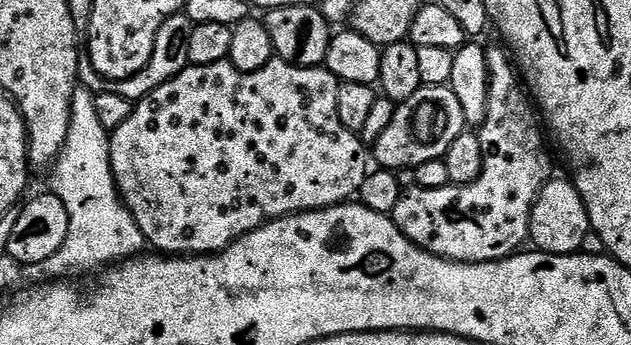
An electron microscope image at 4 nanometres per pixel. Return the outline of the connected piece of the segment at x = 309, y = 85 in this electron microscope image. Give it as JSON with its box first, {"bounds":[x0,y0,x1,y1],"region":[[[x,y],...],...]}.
{"bounds":[111,57,370,256],"region":[[[273,57],[266,68],[258,72],[238,72],[232,63],[225,60],[205,66],[188,65],[181,74],[174,76],[166,84],[154,88],[145,98],[133,105],[132,115],[118,129],[111,131],[112,171],[124,206],[134,216],[138,228],[144,233],[149,247],[157,246],[164,256],[207,256],[219,254],[242,236],[254,232],[259,226],[284,218],[287,214],[300,214],[303,210],[324,210],[328,206],[338,206],[342,202],[355,199],[362,184],[370,173],[370,150],[356,135],[338,120],[338,88],[340,82],[327,68],[319,66],[300,67]]]}

